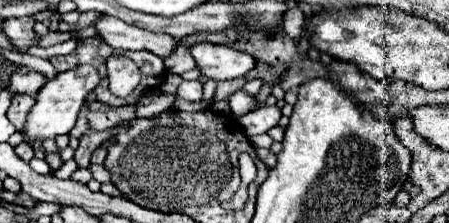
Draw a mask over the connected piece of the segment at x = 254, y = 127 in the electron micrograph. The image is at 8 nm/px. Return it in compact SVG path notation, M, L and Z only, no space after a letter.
M271 105L271 107L259 107L247 115L243 115L239 119L239 125L243 127L245 135L247 137L253 137L253 135L261 135L261 133L267 133L271 127L275 127L281 119L281 109L277 105Z

